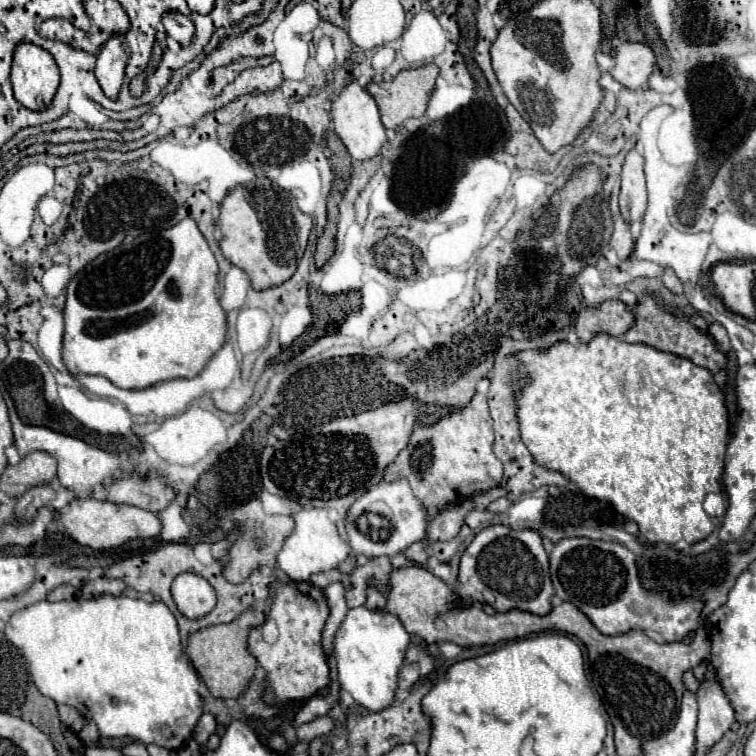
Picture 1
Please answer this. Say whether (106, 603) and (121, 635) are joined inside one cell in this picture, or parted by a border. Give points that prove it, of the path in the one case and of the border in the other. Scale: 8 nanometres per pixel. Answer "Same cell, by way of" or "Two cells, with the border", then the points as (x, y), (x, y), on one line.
Same cell, by way of (108, 623)

